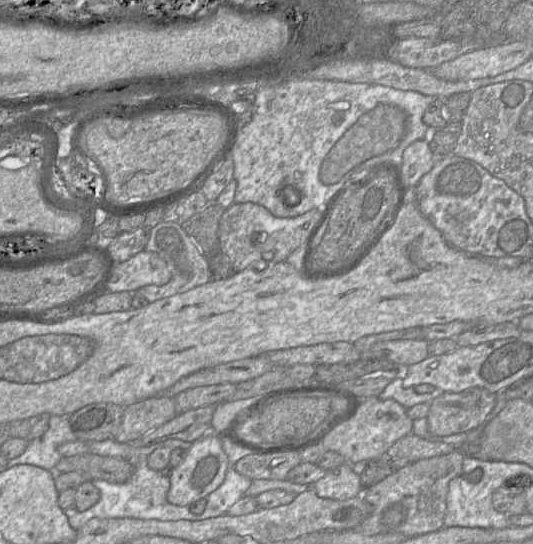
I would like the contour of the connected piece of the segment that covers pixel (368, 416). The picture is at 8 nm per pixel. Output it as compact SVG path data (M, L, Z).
M361 398L355 416L332 429L321 443L325 450L343 455L347 463L383 458L398 439L412 433L413 420L407 411L408 409L394 399Z

